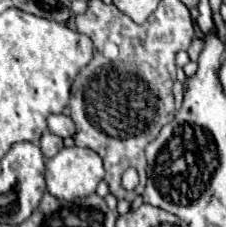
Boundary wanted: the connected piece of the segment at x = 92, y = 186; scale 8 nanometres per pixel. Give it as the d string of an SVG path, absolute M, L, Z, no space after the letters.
M63 147L55 157L45 161L47 191L65 201L95 193L103 175L101 157L87 147Z

